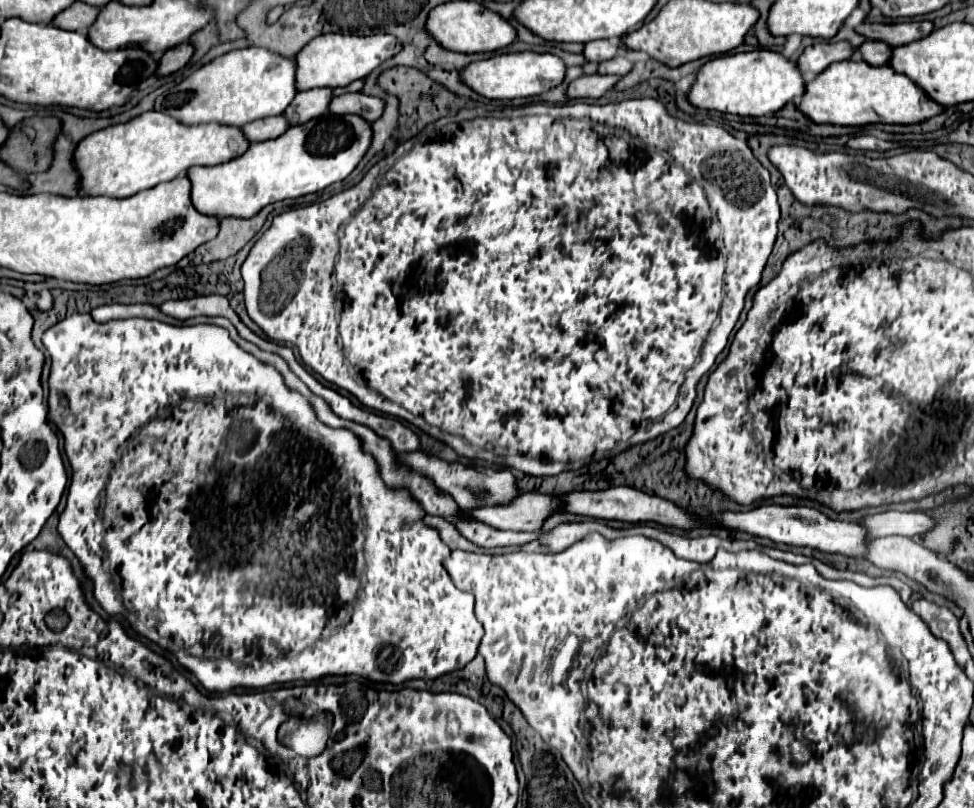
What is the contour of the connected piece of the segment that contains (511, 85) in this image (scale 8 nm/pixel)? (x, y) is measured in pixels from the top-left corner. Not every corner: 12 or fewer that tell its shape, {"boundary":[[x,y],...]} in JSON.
{"boundary":[[506,52],[472,62],[464,82],[492,100],[564,82],[556,54]]}

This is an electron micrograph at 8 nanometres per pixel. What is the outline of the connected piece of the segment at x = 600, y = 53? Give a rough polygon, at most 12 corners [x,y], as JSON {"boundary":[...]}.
{"boundary":[[614,40],[588,42],[584,56],[590,62],[606,62],[618,54]]}

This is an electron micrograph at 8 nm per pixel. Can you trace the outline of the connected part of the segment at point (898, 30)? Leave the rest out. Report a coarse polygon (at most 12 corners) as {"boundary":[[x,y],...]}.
{"boundary":[[928,20],[856,28],[868,40],[904,46],[932,34]]}

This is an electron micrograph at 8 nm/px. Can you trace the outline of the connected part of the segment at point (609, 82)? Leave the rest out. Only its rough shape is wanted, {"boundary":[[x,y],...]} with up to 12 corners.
{"boundary":[[580,76],[570,98],[602,98],[620,76]]}

